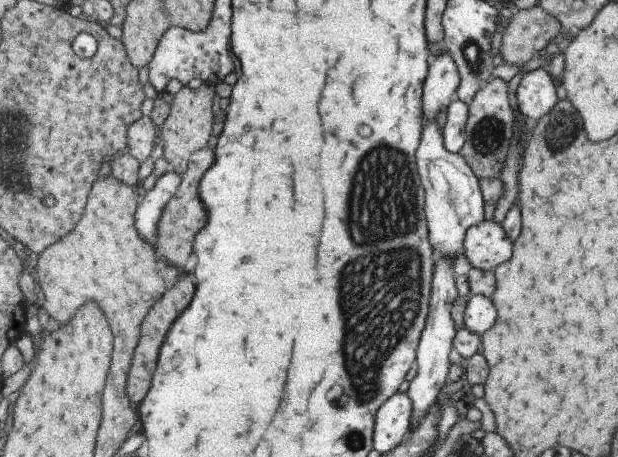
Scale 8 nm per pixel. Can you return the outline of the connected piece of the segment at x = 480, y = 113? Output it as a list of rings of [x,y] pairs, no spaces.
[[[497,77],[479,91],[469,106],[470,118],[466,128],[466,146],[460,153],[480,179],[497,179],[503,172],[511,138],[513,138],[513,123],[516,122],[507,82]]]

